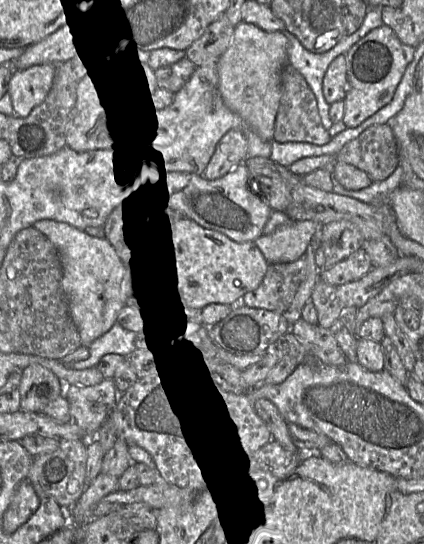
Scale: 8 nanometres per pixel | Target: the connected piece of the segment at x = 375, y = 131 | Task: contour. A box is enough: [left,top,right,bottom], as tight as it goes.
[336,125,400,182]

